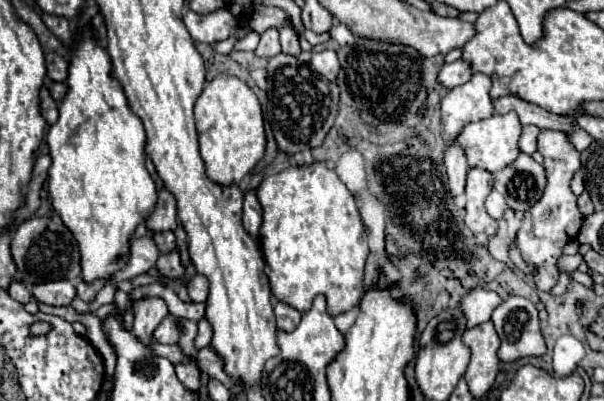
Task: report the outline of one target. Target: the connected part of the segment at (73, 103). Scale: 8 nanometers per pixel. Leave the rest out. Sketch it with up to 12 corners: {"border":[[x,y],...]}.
{"border":[[88,24],[48,130],[82,278],[128,262],[156,188],[146,132]]}

